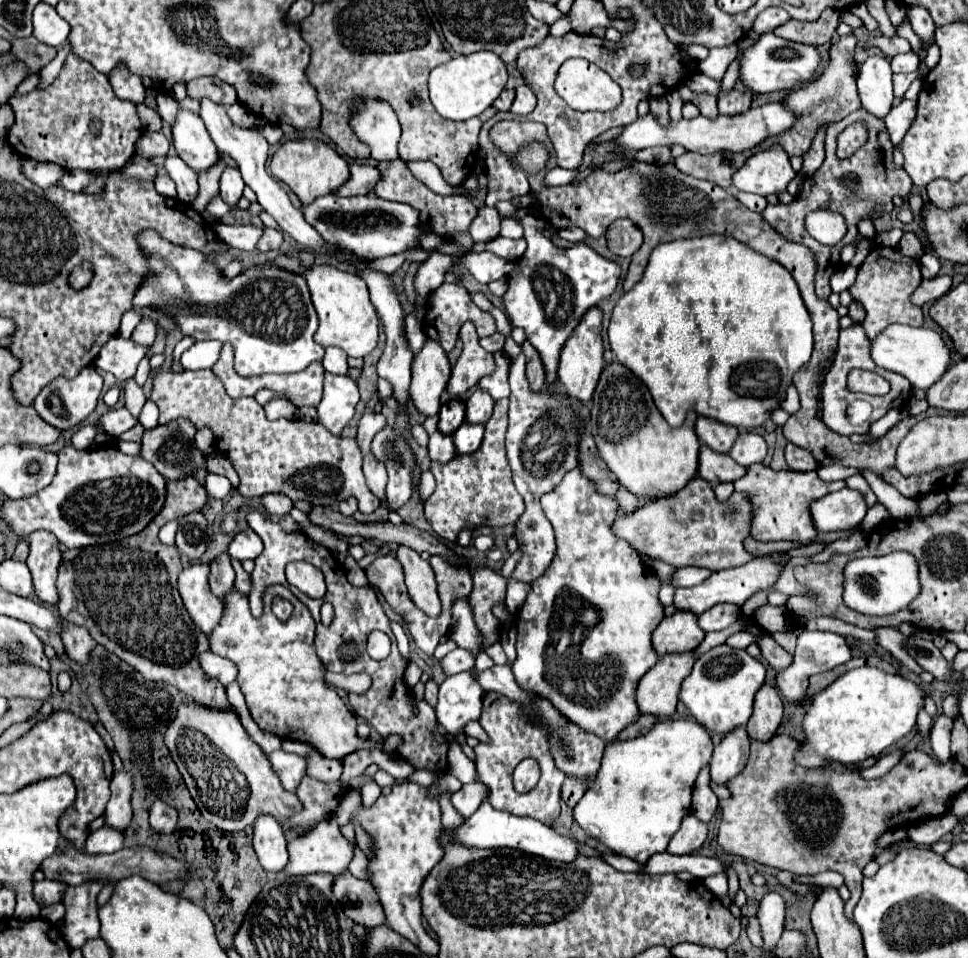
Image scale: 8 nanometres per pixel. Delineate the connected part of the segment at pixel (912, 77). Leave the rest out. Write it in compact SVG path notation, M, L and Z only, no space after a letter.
M920 69L912 71L912 73L898 73L898 75L894 75L894 95L898 99L902 99L906 89L910 87L910 83L916 81L916 79L920 79Z

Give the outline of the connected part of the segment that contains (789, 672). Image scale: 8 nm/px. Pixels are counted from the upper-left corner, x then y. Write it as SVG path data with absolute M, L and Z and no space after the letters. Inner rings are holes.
M806 631L798 637L798 645L796 645L796 655L791 665L786 669L776 673L776 689L794 705L801 705L805 696L808 680L810 675L822 673L822 671L830 671L840 663L846 663L852 659L852 651L846 643L844 637L836 635L836 633L828 633L828 631Z

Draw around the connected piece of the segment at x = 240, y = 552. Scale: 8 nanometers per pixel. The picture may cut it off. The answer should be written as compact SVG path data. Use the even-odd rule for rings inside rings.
M252 529L236 533L236 537L232 539L232 543L228 547L230 557L238 559L238 561L256 559L260 555L260 551L262 551L262 539Z

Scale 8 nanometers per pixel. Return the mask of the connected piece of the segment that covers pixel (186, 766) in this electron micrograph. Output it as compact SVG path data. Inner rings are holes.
M184 703L176 719L168 725L164 743L176 761L192 799L202 817L222 831L240 831L250 827L258 815L272 815L282 825L302 811L296 793L286 793L272 771L270 759L250 739L234 709L208 711L206 707Z

